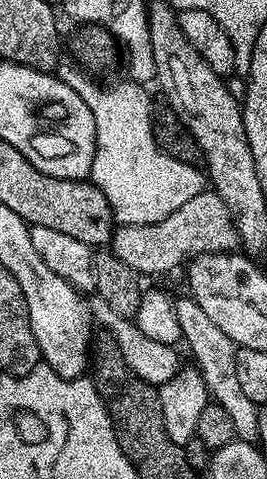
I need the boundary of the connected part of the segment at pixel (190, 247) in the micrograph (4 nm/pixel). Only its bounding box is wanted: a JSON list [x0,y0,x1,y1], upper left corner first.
[110,187,239,277]

